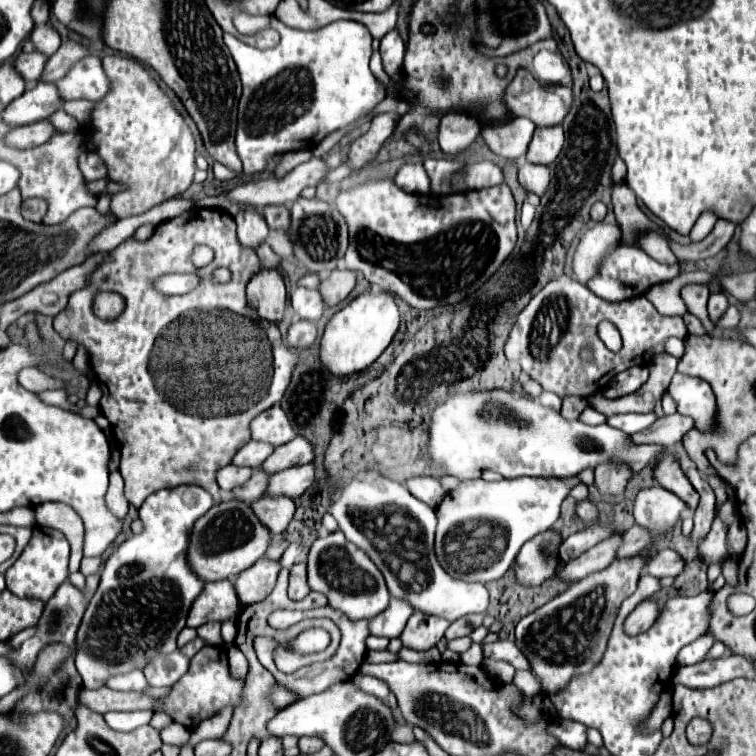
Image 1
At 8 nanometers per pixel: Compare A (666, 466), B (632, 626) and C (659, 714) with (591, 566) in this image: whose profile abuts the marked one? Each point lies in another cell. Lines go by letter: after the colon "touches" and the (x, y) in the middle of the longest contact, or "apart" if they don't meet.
A: apart
B: apart
C: apart

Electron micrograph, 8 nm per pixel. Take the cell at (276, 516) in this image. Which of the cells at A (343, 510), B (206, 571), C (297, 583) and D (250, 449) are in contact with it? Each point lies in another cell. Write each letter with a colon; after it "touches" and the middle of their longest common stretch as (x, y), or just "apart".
A: apart
B: touches (260, 521)
C: apart
D: apart

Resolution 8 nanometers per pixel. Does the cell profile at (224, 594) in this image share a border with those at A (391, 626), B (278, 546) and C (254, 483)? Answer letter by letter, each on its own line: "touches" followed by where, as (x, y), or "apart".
A: apart
B: apart
C: apart

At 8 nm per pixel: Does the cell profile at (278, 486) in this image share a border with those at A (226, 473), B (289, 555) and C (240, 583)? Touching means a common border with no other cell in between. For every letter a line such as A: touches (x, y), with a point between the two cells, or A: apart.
A: apart
B: apart
C: apart

